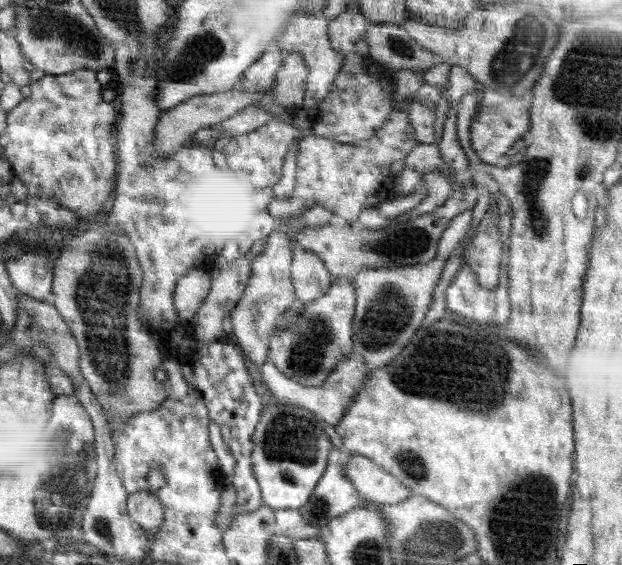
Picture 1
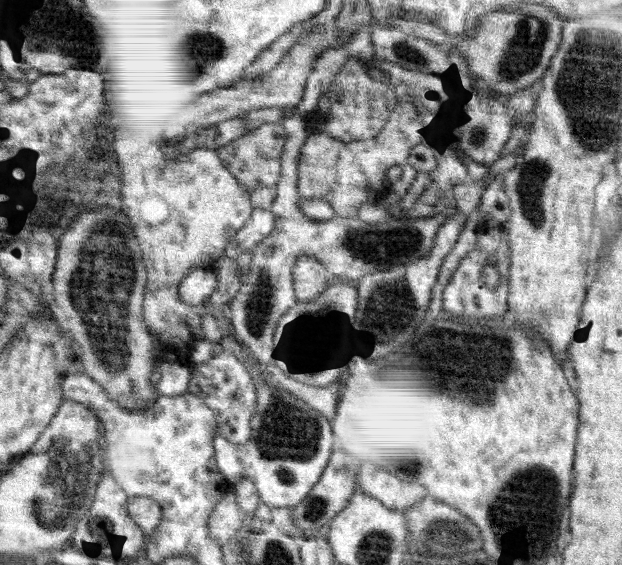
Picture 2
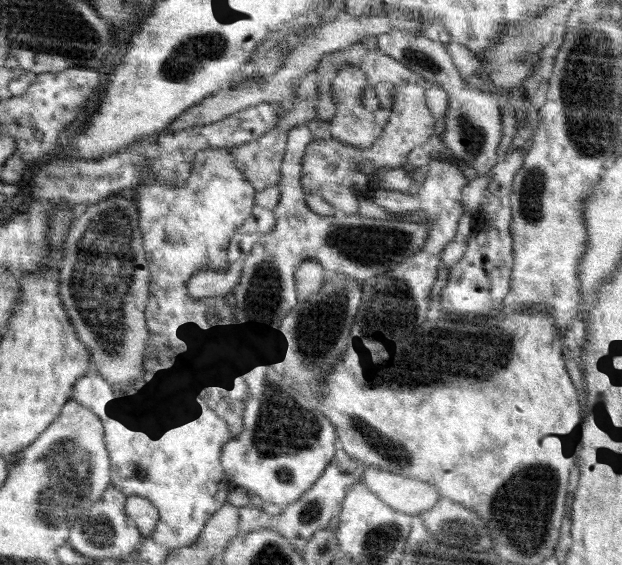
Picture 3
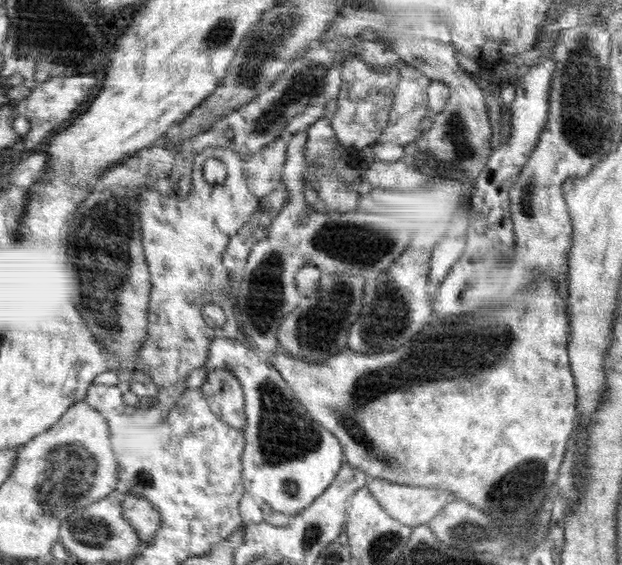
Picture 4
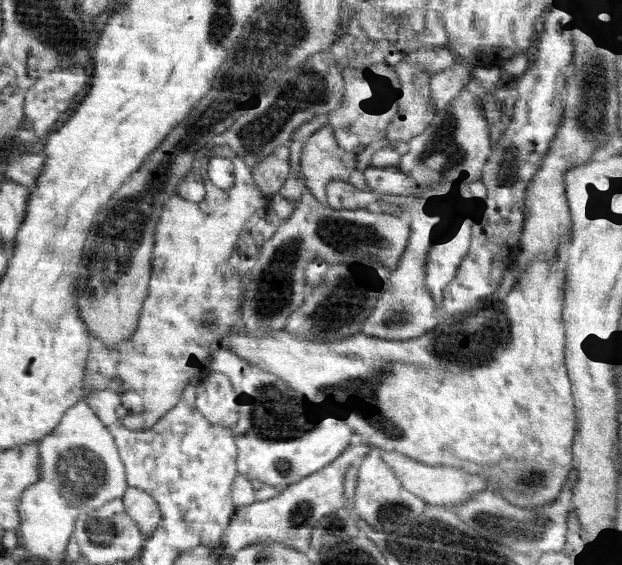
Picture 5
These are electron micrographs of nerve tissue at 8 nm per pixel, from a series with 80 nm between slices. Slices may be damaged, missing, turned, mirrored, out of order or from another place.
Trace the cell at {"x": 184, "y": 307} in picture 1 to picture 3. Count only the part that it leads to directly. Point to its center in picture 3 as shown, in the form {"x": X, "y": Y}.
{"x": 209, "y": 284}

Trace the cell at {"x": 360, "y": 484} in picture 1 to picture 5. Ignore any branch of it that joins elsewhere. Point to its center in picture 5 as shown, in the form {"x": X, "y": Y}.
{"x": 439, "y": 484}

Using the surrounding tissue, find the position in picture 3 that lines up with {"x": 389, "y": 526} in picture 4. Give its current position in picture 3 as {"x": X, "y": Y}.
{"x": 389, "y": 513}

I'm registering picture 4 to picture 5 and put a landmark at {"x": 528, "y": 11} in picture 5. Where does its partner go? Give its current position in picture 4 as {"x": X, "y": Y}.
{"x": 522, "y": 17}

